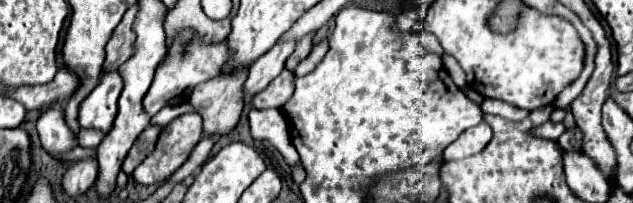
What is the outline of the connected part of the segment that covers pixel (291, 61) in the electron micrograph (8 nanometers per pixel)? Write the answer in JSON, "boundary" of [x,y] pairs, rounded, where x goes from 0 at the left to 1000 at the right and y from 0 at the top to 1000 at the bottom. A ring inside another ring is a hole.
{"boundary":[[[482,172],[479,192],[472,192],[469,202],[469,241],[453,281],[453,300],[450,300],[450,340],[457,340],[457,350],[463,350],[466,330],[469,330],[469,310],[472,300],[479,300],[485,271],[488,271],[488,251],[491,251],[491,192],[494,192],[494,172]]]}

